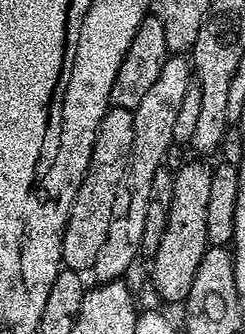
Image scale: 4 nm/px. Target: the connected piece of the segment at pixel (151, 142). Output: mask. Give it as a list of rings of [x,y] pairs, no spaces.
[[[170,55],[163,63],[163,71],[159,71],[159,79],[147,90],[147,96],[139,102],[139,107],[133,110],[133,122],[135,123],[135,143],[131,143],[131,155],[127,163],[127,171],[123,171],[123,179],[119,179],[119,191],[115,191],[115,207],[111,207],[111,227],[107,227],[107,240],[99,250],[95,259],[91,276],[94,282],[104,283],[124,278],[125,272],[133,265],[133,260],[141,253],[143,243],[143,227],[147,223],[147,203],[151,203],[151,179],[155,179],[155,171],[163,168],[165,152],[174,145],[173,128],[175,119],[179,115],[179,107],[183,104],[183,95],[191,87],[191,65],[184,56]]]

